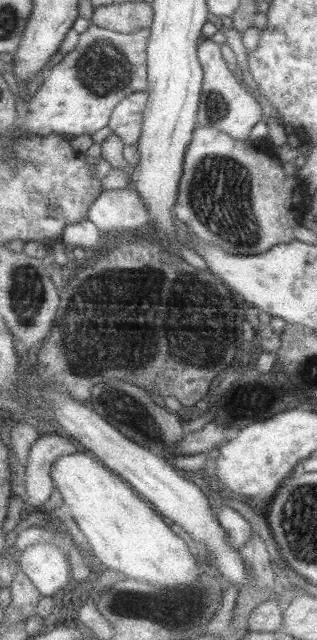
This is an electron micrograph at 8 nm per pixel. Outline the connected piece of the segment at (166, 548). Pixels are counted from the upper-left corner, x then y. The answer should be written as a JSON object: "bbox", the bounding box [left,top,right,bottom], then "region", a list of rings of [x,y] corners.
{"bbox":[52,453,202,589],"region":[[[93,453],[62,455],[52,466],[52,479],[87,538],[95,562],[104,568],[166,589],[189,586],[202,575],[200,557],[190,553],[186,541],[172,531],[171,522]]]}

